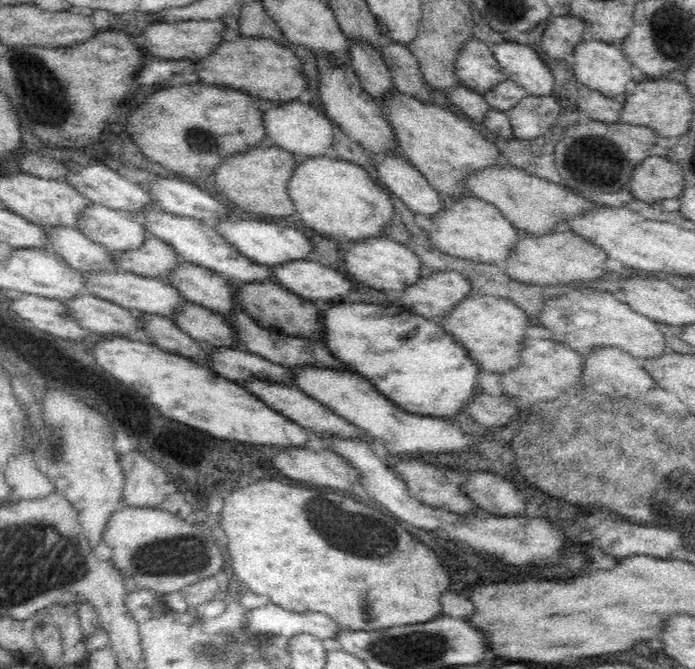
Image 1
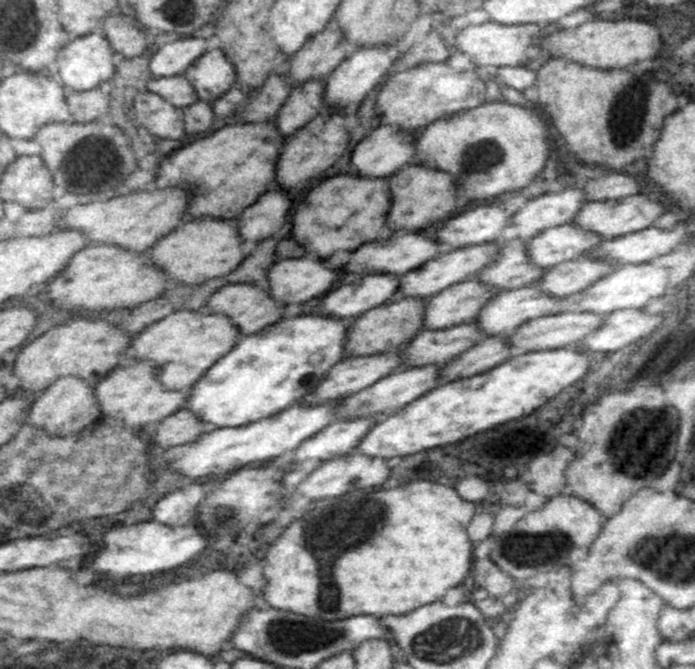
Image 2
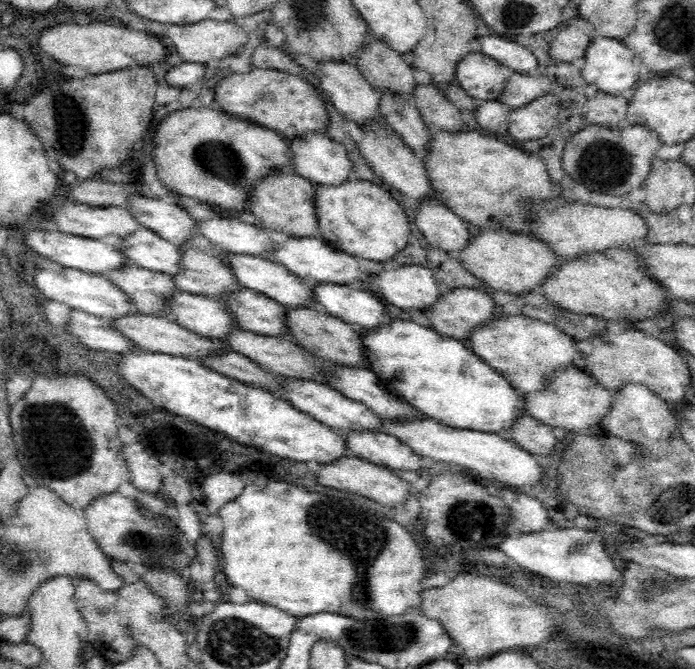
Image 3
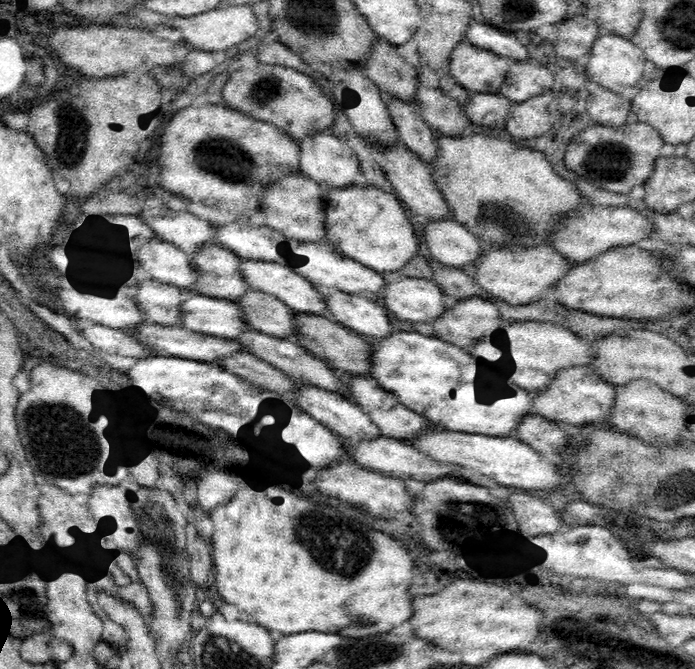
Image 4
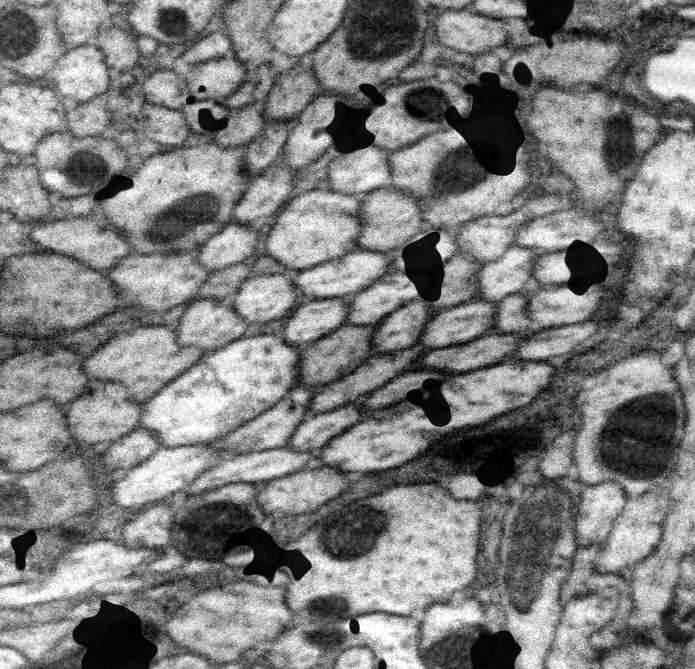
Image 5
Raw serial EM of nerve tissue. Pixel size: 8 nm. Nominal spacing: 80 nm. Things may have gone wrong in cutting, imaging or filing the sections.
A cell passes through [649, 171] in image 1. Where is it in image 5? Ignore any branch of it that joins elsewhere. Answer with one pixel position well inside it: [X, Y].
[16, 190]

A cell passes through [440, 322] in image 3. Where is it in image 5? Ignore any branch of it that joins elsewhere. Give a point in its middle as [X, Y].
[206, 325]

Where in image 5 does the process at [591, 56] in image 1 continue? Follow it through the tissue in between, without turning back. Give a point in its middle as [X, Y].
[81, 74]

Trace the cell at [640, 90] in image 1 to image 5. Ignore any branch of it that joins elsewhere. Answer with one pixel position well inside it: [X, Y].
[21, 114]

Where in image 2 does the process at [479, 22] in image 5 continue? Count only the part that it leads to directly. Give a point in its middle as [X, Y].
[494, 45]

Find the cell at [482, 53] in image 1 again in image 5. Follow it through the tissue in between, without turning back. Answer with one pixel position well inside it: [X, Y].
[217, 79]

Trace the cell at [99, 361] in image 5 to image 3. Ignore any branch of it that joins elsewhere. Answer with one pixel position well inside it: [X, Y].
[527, 352]

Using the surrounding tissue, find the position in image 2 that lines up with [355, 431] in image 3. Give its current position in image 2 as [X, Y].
[339, 431]

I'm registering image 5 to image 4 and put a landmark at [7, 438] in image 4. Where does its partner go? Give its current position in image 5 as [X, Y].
[693, 437]

